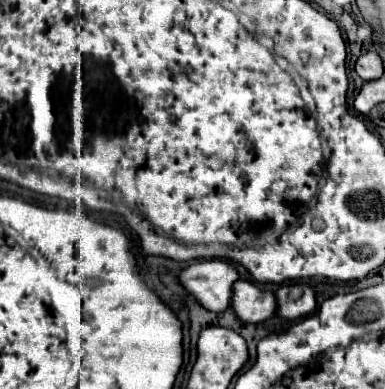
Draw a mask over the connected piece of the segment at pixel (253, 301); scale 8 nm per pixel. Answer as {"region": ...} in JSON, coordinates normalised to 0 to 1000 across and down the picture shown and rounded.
{"region":[[[623,717],[608,733],[603,794],[634,830],[675,830],[717,805],[717,758],[706,743],[686,743],[655,722]]]}

